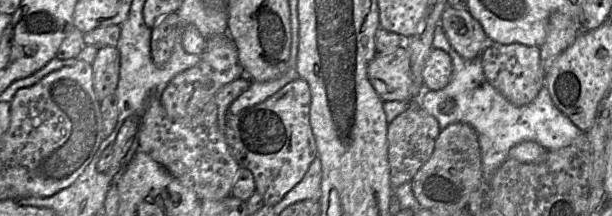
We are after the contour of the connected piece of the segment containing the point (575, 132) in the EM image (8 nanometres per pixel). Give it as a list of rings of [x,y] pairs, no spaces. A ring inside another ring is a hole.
[[[439,23],[434,30],[432,47],[443,50],[451,58],[452,77],[449,84],[437,91],[424,90],[419,99],[412,99],[411,102],[384,102],[386,120],[388,124],[391,123],[409,104],[415,104],[433,116],[441,130],[453,123],[470,125],[478,135],[485,181],[491,182],[495,172],[508,159],[509,151],[515,145],[534,141],[547,150],[558,150],[569,146],[583,132],[555,106],[546,85],[532,102],[523,106],[510,103],[486,80],[481,58],[463,59],[451,46]]]

